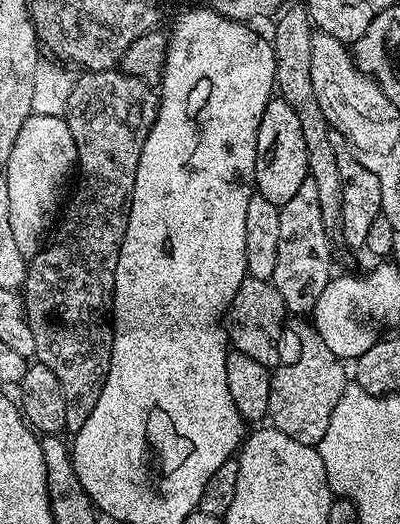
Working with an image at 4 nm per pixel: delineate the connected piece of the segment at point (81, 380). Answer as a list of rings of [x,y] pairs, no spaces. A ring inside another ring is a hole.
[[[118,68],[83,71],[74,78],[65,120],[69,131],[73,131],[77,147],[79,186],[76,187],[71,202],[69,197],[62,210],[59,230],[58,225],[54,230],[55,242],[52,245],[50,242],[37,256],[30,258],[27,277],[21,288],[29,331],[33,331],[35,357],[57,375],[57,382],[61,385],[65,399],[65,429],[71,435],[85,427],[85,419],[89,419],[93,407],[97,407],[101,387],[105,387],[105,379],[109,375],[115,334],[113,302],[117,259],[127,226],[127,212],[131,209],[141,147],[157,119],[158,110],[158,92],[141,79],[133,79]]]

